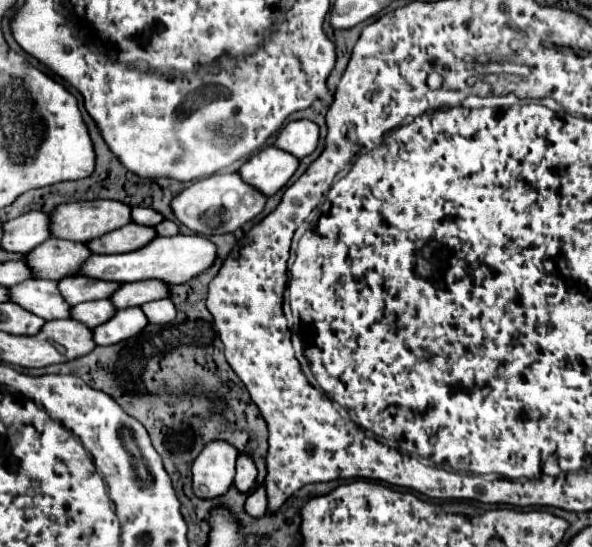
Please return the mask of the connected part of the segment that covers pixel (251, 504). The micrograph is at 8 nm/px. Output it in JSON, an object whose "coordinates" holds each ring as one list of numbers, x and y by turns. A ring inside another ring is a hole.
{"coordinates":[[263,484,255,486,255,490,247,496,245,510,255,518,259,518,259,516,263,516,267,512,267,496,265,496,265,486]]}

